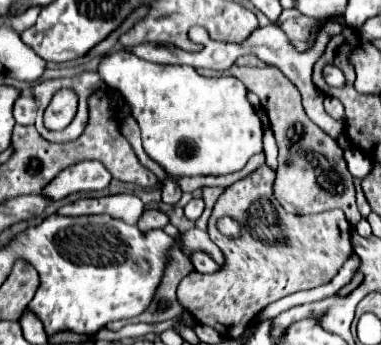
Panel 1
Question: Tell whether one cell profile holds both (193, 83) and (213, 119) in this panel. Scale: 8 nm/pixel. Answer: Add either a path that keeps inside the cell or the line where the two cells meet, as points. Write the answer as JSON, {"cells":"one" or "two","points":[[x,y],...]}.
{"cells":"one","points":[[201,105]]}

